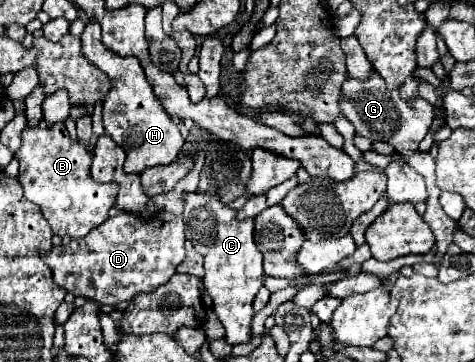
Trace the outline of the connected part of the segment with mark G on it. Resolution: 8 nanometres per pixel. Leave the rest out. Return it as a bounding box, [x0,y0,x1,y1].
[340,73,434,153]

